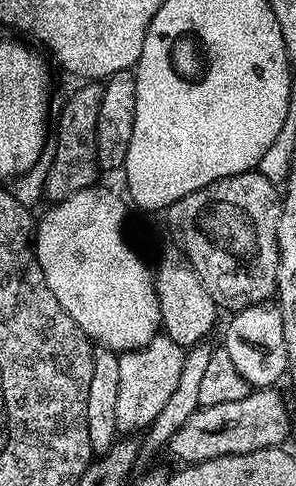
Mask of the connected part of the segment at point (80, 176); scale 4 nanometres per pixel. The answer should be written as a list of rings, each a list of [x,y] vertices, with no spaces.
[[[82,83],[79,86],[67,99],[58,117],[58,134],[52,137],[54,162],[48,171],[45,196],[54,203],[68,199],[76,191],[91,188],[100,176],[96,155],[96,119],[100,119],[100,99],[104,99],[104,91],[98,83]]]

